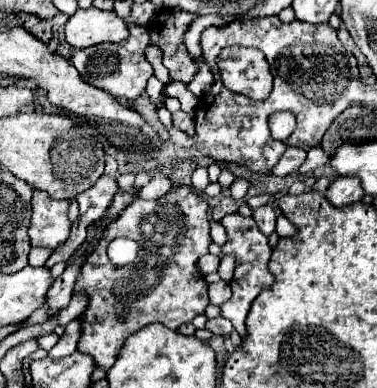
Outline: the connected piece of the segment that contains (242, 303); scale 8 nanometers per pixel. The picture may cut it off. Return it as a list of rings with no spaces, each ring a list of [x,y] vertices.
[[[228,214],[228,216],[224,216],[220,222],[222,222],[222,226],[224,226],[226,232],[228,232],[228,242],[224,244],[222,252],[236,256],[236,272],[234,272],[234,278],[232,278],[232,282],[230,282],[232,298],[220,306],[220,316],[228,318],[228,320],[234,324],[236,332],[244,338],[244,336],[246,336],[246,324],[244,324],[244,320],[246,320],[246,314],[248,314],[248,310],[250,310],[252,300],[254,300],[262,290],[266,290],[266,288],[270,288],[270,286],[274,284],[274,276],[272,276],[270,270],[268,270],[268,260],[270,260],[272,248],[270,248],[270,244],[268,244],[268,236],[264,236],[264,234],[258,230],[254,218],[244,218],[244,216],[240,216],[240,214]]]

